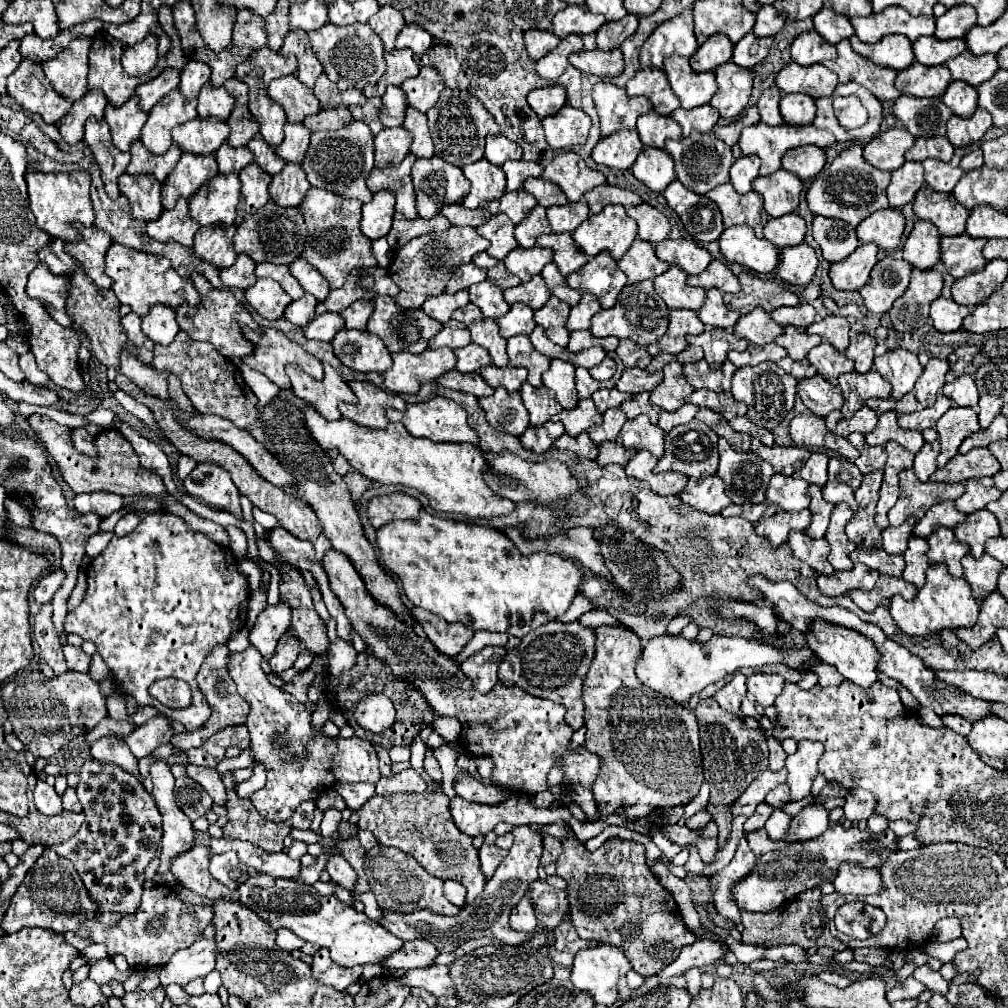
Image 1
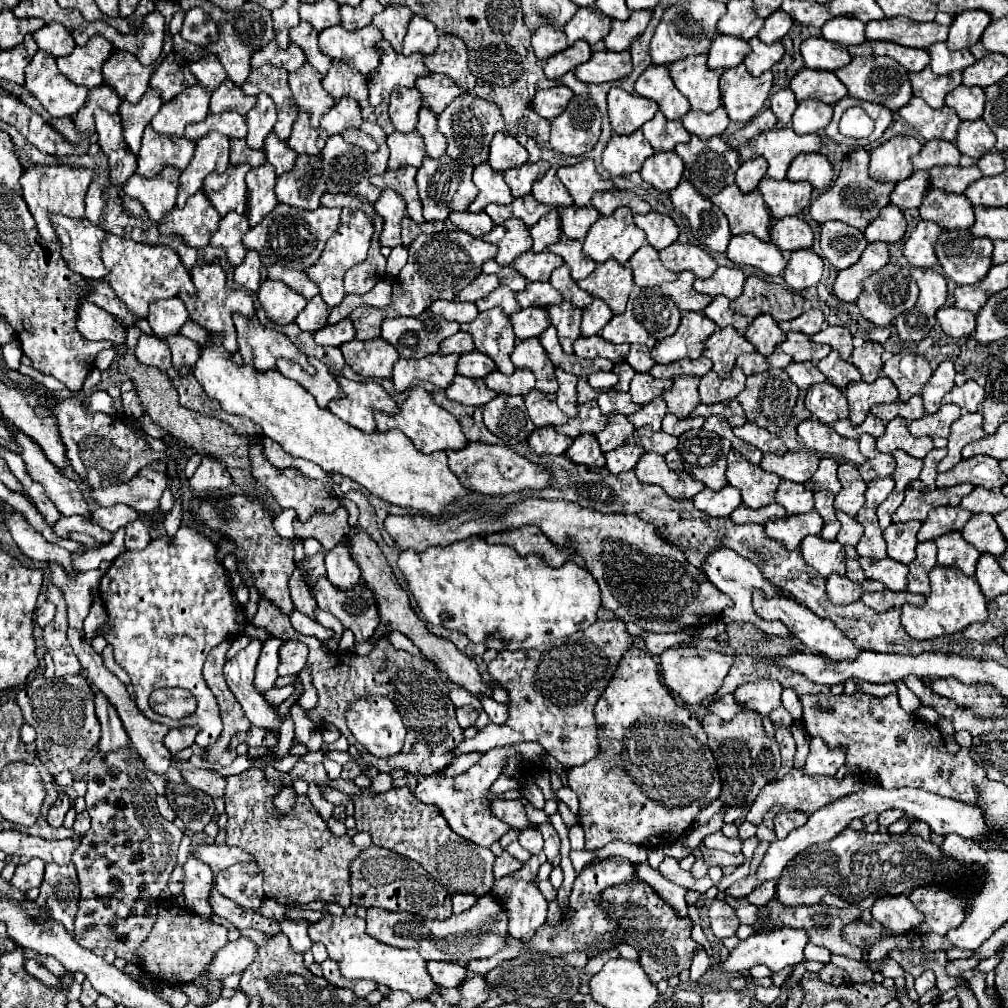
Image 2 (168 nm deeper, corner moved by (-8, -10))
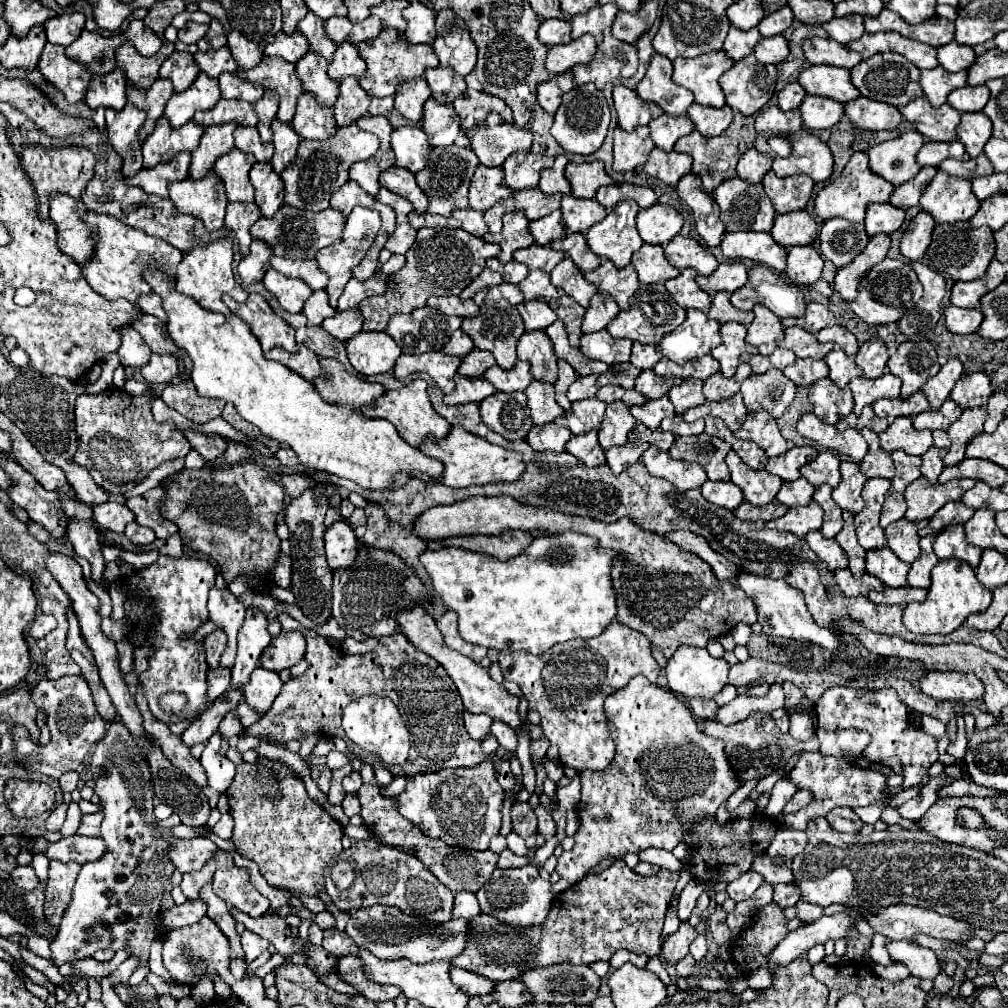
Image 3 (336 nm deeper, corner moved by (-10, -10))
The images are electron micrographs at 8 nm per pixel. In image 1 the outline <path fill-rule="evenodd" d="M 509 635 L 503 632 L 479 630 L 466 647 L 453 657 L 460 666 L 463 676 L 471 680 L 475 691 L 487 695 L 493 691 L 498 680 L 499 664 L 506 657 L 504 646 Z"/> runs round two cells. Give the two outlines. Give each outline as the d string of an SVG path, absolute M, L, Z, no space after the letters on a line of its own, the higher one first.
M479 630L474 633L474 637L466 644L466 647L453 657L454 661L462 664L464 660L476 654L479 650L486 646L505 646L508 642L509 635L503 632L487 632L486 630Z
M486 646L459 664L463 676L471 680L475 691L481 695L493 691L499 682L497 672L506 651L503 646Z

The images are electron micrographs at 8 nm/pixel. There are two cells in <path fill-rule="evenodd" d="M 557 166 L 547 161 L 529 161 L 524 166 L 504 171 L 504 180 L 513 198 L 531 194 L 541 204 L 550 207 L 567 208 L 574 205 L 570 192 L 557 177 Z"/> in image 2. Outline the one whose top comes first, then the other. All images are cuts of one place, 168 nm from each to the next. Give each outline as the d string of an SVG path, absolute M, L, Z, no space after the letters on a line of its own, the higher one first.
M529 161L524 166L514 167L504 171L504 180L509 186L513 198L524 197L531 194L534 181L542 179L547 174L551 164L547 161Z
M551 166L548 173L543 174L542 179L534 181L531 195L541 204L556 208L567 208L574 205L574 201L570 192L558 179L557 170L557 166Z

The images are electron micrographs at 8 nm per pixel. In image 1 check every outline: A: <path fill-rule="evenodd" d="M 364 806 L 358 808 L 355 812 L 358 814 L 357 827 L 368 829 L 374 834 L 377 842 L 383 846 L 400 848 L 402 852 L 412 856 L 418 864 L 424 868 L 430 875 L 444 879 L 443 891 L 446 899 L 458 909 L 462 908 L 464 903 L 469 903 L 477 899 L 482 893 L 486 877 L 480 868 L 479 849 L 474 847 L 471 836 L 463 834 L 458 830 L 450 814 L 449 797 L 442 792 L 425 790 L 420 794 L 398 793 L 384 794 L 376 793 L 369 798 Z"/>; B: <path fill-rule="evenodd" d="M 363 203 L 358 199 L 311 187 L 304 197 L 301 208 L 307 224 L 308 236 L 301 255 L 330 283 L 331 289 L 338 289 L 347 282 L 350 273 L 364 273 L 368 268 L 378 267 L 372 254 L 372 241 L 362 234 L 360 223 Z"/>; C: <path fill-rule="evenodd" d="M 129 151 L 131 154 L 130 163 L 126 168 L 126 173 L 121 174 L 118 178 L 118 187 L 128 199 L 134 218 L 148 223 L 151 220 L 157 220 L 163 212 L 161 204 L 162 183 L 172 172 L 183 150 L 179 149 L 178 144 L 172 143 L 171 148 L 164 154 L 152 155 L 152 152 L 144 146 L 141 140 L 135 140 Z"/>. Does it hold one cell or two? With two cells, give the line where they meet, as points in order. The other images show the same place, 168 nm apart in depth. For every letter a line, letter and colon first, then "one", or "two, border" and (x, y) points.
A: two, border (444, 881), (446, 879), (456, 879), (465, 888), (466, 902)
B: one
C: two, border (126, 173), (133, 175), (151, 173), (161, 183)

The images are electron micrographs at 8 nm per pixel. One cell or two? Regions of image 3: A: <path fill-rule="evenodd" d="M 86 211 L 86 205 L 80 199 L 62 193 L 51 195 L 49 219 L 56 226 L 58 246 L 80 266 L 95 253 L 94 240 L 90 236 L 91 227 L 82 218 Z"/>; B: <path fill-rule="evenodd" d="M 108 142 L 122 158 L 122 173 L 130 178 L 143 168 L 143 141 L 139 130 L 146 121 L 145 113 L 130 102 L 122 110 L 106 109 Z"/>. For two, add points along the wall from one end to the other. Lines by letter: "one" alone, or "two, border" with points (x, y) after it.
A: one
B: one

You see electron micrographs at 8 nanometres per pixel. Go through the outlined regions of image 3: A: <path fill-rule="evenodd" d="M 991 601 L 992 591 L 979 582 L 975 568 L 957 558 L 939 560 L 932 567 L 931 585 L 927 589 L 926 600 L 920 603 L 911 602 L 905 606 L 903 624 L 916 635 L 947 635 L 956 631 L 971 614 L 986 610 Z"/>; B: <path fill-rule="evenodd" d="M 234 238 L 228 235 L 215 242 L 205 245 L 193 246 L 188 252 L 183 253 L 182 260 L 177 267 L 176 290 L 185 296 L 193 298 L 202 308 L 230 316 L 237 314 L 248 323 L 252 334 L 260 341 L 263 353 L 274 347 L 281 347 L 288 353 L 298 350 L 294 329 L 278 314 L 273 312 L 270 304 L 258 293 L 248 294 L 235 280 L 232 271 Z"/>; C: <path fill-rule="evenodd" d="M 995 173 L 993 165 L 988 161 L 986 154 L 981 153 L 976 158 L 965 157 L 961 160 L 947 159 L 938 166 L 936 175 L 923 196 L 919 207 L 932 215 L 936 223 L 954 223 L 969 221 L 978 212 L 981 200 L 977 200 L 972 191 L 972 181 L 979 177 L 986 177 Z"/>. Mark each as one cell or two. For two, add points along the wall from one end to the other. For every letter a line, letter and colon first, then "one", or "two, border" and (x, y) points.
A: one
B: two, border (248, 294), (243, 301), (237, 301), (225, 293), (221, 297), (231, 312)
C: two, border (938, 169), (953, 176), (965, 177), (970, 181)

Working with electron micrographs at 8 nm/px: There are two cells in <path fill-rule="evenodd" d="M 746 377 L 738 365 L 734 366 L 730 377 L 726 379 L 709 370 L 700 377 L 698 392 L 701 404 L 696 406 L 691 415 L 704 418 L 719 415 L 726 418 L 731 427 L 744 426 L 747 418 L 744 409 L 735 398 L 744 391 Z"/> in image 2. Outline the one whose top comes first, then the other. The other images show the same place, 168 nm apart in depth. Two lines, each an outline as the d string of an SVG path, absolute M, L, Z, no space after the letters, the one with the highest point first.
M738 365L734 366L730 377L726 379L720 378L716 372L709 370L699 380L698 392L701 403L716 404L735 400L744 391L746 377Z
M729 400L728 402L720 402L716 404L701 403L696 406L691 415L703 416L704 418L719 415L726 418L726 421L731 427L742 427L747 422L744 409L742 409L741 404L738 403L737 400Z

